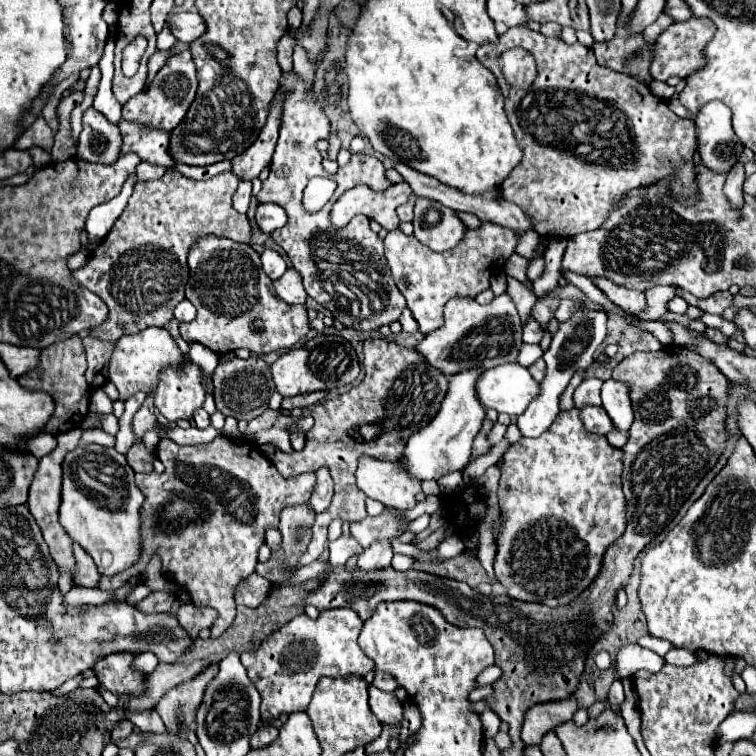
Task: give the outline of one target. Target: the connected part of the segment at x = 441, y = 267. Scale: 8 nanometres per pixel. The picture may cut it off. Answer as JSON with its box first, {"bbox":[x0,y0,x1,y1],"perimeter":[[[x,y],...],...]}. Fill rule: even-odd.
{"bbox":[383,222,517,334],"perimeter":[[[485,222],[479,230],[467,230],[463,242],[447,252],[433,252],[431,248],[425,248],[415,236],[405,236],[399,228],[391,230],[383,244],[393,280],[399,292],[405,296],[407,308],[413,312],[419,330],[429,334],[441,326],[441,314],[447,300],[475,298],[479,292],[489,288],[493,272],[515,252],[517,238],[513,230]]]}

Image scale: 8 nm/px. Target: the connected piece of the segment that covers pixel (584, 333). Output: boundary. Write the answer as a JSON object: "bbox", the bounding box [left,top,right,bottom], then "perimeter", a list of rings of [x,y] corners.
{"bbox":[517,306,607,438],"perimeter":[[[585,306],[577,308],[575,314],[571,314],[567,322],[559,324],[559,330],[553,334],[553,342],[549,350],[543,354],[547,372],[545,372],[543,382],[539,382],[539,394],[533,398],[533,402],[517,420],[517,426],[521,428],[523,436],[527,438],[541,436],[543,430],[547,430],[553,424],[559,412],[559,396],[569,386],[569,380],[577,370],[585,370],[593,364],[593,354],[605,340],[605,334],[607,334],[607,314],[603,310],[589,310]]]}

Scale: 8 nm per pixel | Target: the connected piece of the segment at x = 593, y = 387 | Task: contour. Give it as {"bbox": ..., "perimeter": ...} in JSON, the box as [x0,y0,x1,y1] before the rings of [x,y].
{"bbox":[573,378,603,408],"perimeter":[[[587,378],[579,384],[579,388],[575,390],[573,394],[573,400],[575,400],[575,406],[581,408],[585,404],[595,404],[599,406],[601,404],[601,386],[603,386],[603,380],[599,378]]]}

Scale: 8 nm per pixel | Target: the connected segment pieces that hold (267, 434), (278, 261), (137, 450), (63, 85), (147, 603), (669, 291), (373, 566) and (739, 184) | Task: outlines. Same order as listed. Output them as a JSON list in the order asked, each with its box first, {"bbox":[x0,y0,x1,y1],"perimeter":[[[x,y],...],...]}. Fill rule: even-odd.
[{"bbox":[251,426,295,453],"perimeter":[[[275,426],[252,434],[251,441],[253,441],[257,446],[272,443],[280,450],[287,453],[295,451],[291,446],[287,430],[279,429]]]},{"bbox":[261,248,287,280],"perimeter":[[[265,248],[263,254],[261,254],[261,262],[263,262],[263,270],[265,274],[271,278],[271,280],[277,280],[285,274],[287,270],[287,264],[283,260],[283,256],[271,248]]]},{"bbox":[125,442,153,472],"perimeter":[[[135,442],[129,448],[125,458],[135,472],[151,472],[153,470],[153,454],[143,446],[143,442]]]},{"bbox":[41,74,79,134],"perimeter":[[[73,74],[69,78],[57,83],[53,89],[53,94],[49,99],[49,102],[43,107],[43,110],[41,111],[41,116],[46,120],[52,129],[53,134],[56,134],[58,131],[59,121],[56,115],[56,107],[59,103],[61,95],[67,88],[71,87],[78,78],[79,74]]]},{"bbox":[137,592,173,614],"perimeter":[[[151,592],[147,598],[143,598],[137,604],[137,610],[145,612],[145,614],[157,614],[157,612],[169,612],[171,604],[173,604],[173,596],[167,592]]]},{"bbox":[639,286,677,320],"perimeter":[[[655,286],[646,291],[647,310],[645,314],[639,314],[643,320],[659,320],[667,312],[667,302],[677,296],[675,286]]]},{"bbox":[357,540,393,570],"perimeter":[[[375,540],[369,548],[363,550],[363,554],[357,560],[357,566],[363,570],[377,570],[385,568],[391,564],[393,550],[391,550],[391,540]]]},{"bbox":[723,162,745,212],"perimeter":[[[737,162],[737,166],[733,166],[733,170],[727,174],[727,182],[725,182],[725,188],[723,188],[731,208],[735,212],[739,212],[741,206],[745,204],[745,200],[743,200],[743,180],[745,180],[745,170],[743,170],[743,164]]]}]

